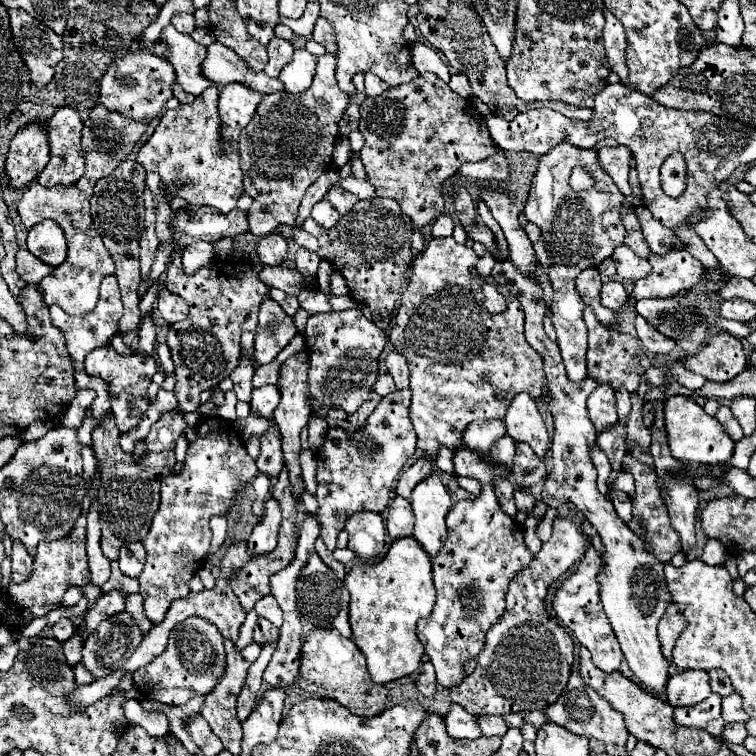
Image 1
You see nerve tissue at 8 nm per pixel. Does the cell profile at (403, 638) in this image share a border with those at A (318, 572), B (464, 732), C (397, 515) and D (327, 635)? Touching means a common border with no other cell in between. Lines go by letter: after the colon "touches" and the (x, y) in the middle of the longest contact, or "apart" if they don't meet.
A: touches (348, 608)
B: apart
C: touches (402, 536)
D: touches (366, 663)

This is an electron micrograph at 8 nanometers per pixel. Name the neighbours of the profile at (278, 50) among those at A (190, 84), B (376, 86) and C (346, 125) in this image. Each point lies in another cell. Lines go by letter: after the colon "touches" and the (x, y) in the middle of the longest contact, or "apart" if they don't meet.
A: apart
B: apart
C: apart

